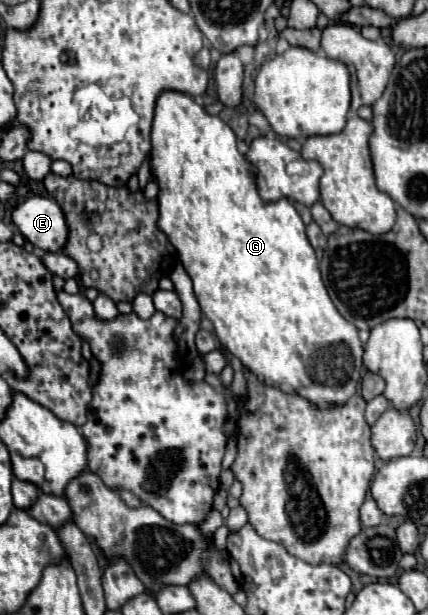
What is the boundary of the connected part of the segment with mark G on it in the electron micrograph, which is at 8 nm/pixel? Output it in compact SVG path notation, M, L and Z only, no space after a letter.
M163 92L157 100L157 108L155 108L155 120L153 120L153 132L151 132L151 168L157 176L159 182L159 222L157 226L169 236L171 244L177 248L179 258L185 266L185 270L189 272L191 280L193 280L193 288L195 288L195 296L199 300L199 306L203 310L203 314L213 322L213 330L217 340L221 342L221 346L233 354L235 358L239 358L243 362L243 366L253 372L265 386L273 386L279 390L285 390L287 394L299 394L301 398L313 402L313 406L317 408L325 408L325 406L343 406L351 396L355 396L357 392L357 384L361 380L361 356L363 356L363 344L357 336L357 328L347 322L345 318L341 318L341 314L337 312L337 308L333 306L325 284L321 280L321 272L319 272L319 264L317 264L317 256L313 246L307 240L305 234L305 224L301 220L301 216L297 214L297 210L293 208L293 204L289 200L277 200L271 204L265 204L255 188L255 176L257 176L257 168L239 154L237 150L237 136L235 132L219 118L219 116L209 116L191 96L181 94L181 92Z

